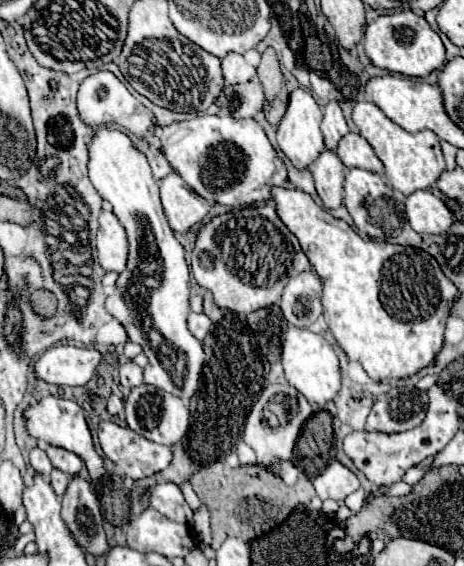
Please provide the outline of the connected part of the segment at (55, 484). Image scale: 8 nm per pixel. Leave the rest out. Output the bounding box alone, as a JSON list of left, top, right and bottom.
[50,470,70,498]

